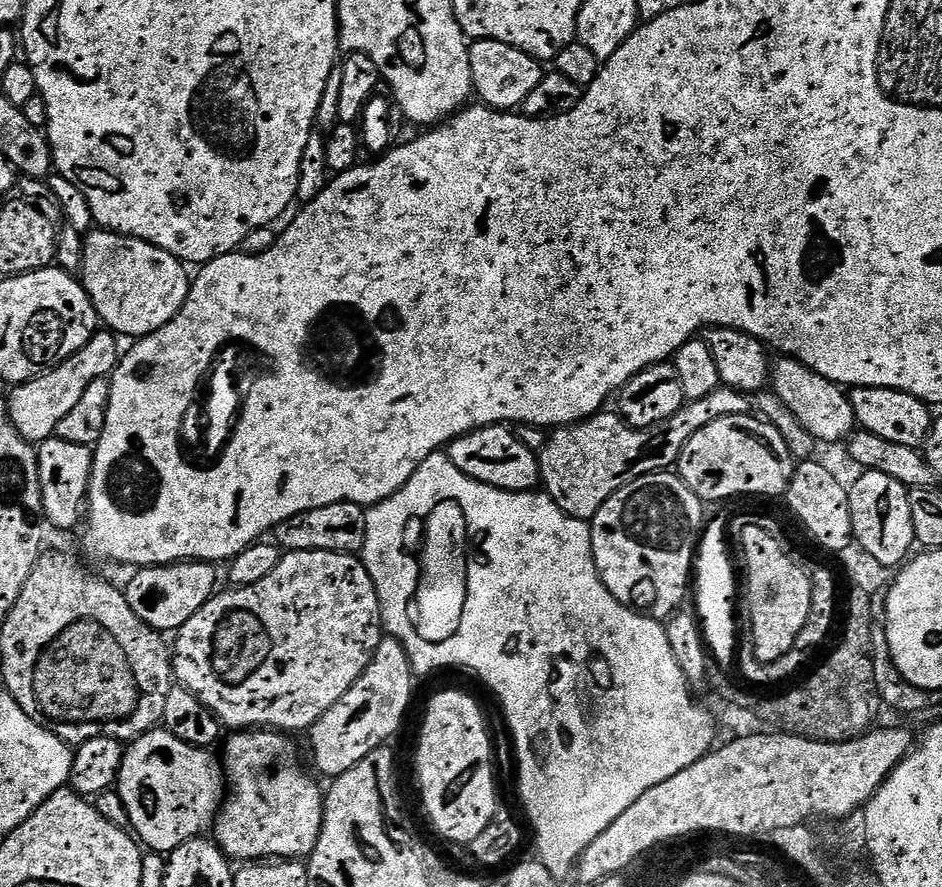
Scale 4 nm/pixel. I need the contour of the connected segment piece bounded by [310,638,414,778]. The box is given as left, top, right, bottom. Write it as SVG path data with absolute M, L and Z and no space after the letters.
M393 638L381 639L379 650L369 662L368 669L358 678L358 682L354 682L354 686L350 686L350 690L346 690L346 694L342 694L342 698L338 698L338 702L334 702L334 706L326 710L326 714L322 714L322 718L318 718L318 722L312 725L310 735L312 735L312 760L317 768L315 771L321 777L341 776L346 774L346 770L358 766L358 762L365 760L371 752L377 752L378 749L385 747L389 743L387 740L404 724L404 715L412 704L412 680L414 681L412 663L403 642Z

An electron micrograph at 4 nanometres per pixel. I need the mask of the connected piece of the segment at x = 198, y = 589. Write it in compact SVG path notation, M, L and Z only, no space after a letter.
M185 560L179 564L154 564L140 566L128 580L126 595L130 602L130 610L146 622L154 631L161 634L172 634L181 628L206 602L217 595L217 565L203 560Z

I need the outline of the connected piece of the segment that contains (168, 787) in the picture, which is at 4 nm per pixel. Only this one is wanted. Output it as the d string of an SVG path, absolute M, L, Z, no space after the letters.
M167 730L147 732L127 745L120 767L118 791L125 804L131 831L145 849L161 854L173 852L187 840L197 839L203 833L200 831L215 821L216 813L226 799L226 776L218 770L217 761L216 764L212 761L212 754L211 751L182 742Z

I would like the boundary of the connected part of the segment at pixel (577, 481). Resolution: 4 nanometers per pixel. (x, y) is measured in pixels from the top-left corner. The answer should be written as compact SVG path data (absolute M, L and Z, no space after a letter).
M719 387L707 394L701 400L689 400L666 422L656 424L652 428L632 428L615 411L601 410L586 420L579 420L576 424L566 424L555 429L549 435L544 449L538 452L540 458L540 476L543 491L552 497L554 503L566 514L579 520L591 521L594 514L622 486L634 482L651 472L663 472L671 469L677 463L690 438L710 426L710 422L718 422L718 418L727 416L747 416L753 411L754 400L747 392L739 392L733 388Z

